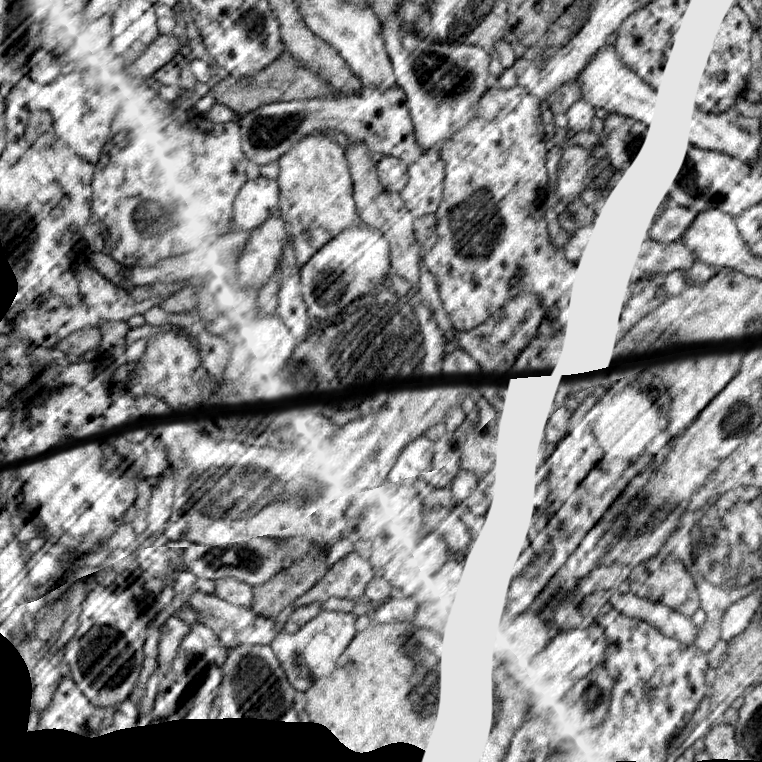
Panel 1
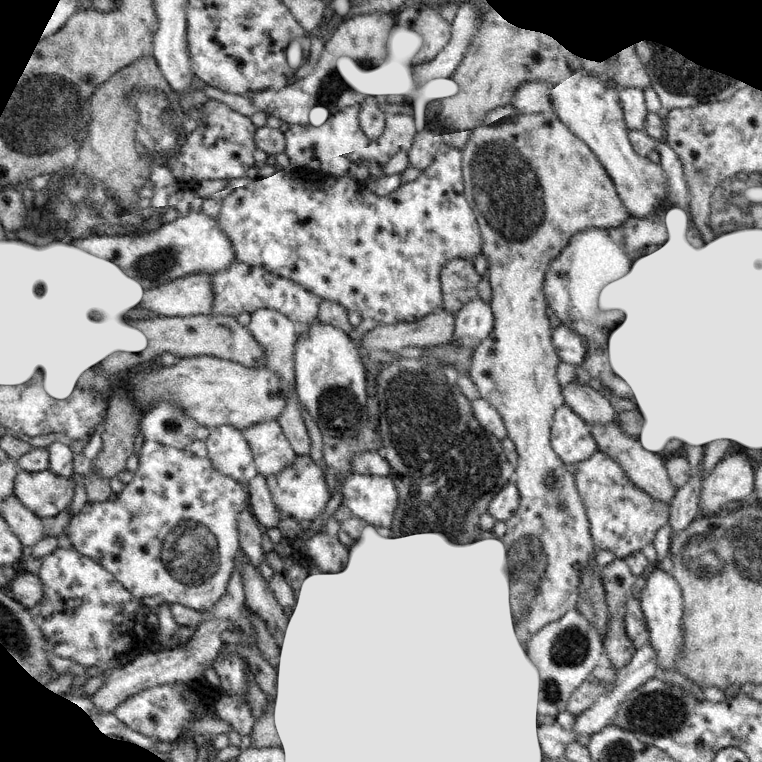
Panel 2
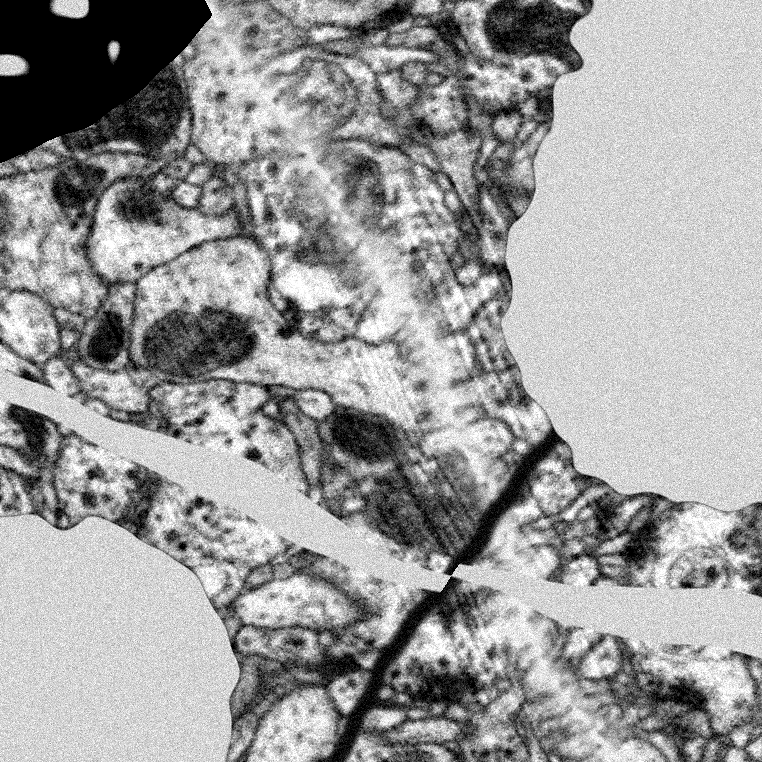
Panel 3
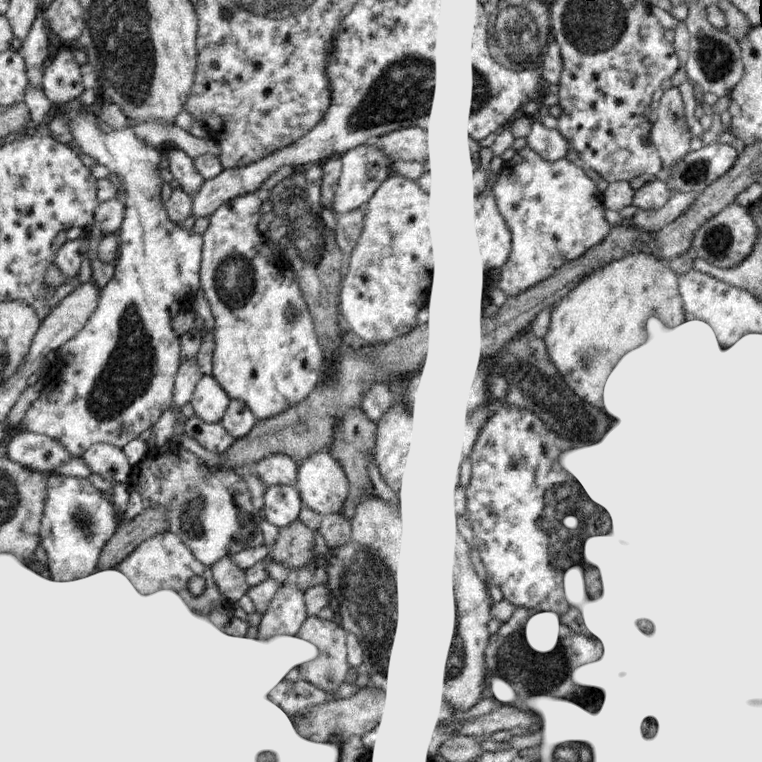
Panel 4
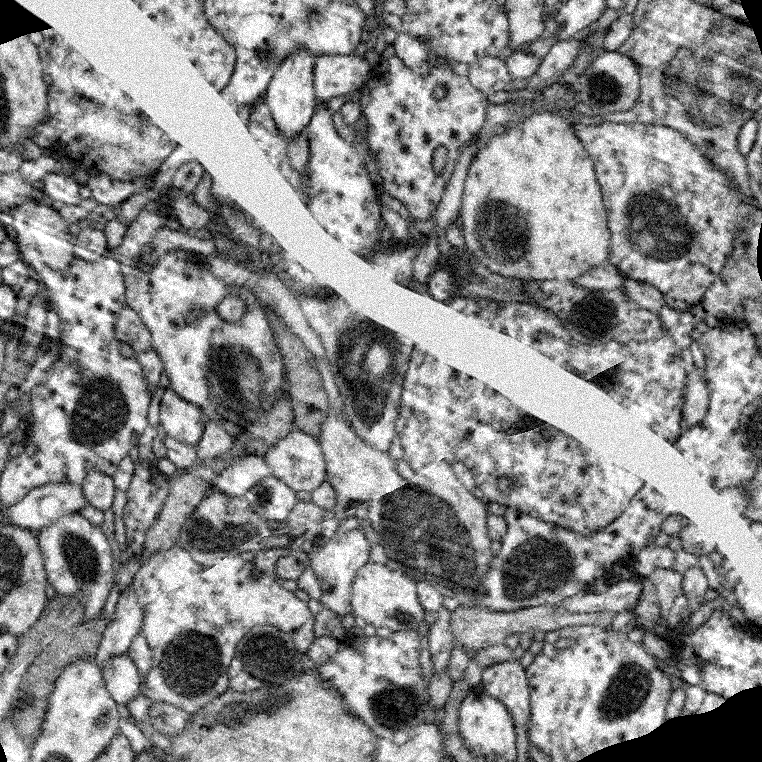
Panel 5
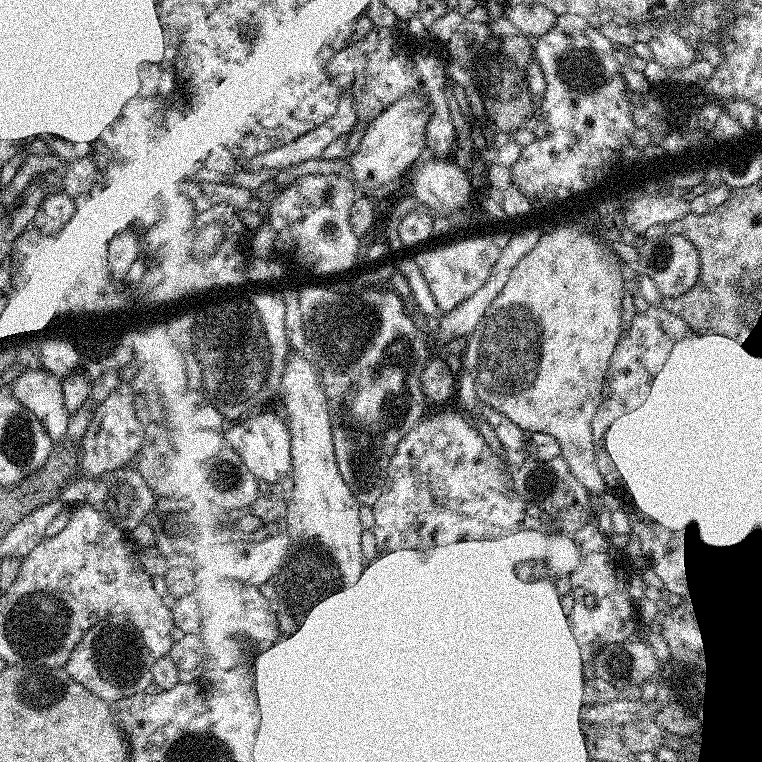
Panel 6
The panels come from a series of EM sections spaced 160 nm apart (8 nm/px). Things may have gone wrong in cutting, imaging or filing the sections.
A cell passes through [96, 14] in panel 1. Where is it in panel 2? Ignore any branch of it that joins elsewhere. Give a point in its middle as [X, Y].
[0, 479]

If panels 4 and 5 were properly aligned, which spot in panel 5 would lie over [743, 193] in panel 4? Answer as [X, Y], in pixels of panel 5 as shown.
[612, 33]

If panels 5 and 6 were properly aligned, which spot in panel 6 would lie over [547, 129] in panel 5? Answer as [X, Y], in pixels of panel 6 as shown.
[595, 272]

